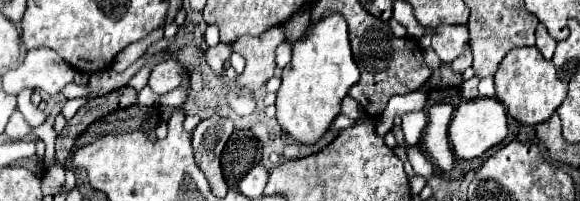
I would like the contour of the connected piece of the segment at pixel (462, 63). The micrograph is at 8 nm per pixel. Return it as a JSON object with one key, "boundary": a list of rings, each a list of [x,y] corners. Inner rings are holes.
{"boundary":[[[465,47],[465,51],[463,51],[451,65],[453,65],[453,69],[455,69],[457,73],[463,73],[463,71],[471,65],[471,51]]]}

